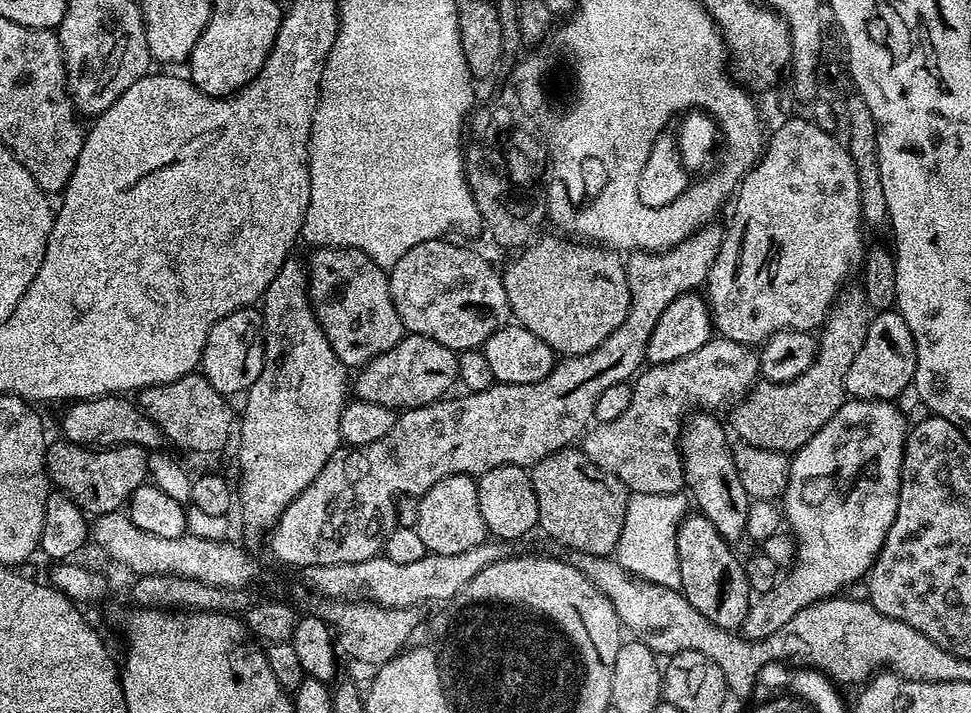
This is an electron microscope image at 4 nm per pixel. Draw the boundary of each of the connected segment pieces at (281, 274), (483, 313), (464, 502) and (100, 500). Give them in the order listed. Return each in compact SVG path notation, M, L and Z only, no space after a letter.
M289 258L282 266L282 270L278 270L274 282L270 282L270 286L264 291L262 297L262 305L264 304L264 308L262 307L264 317L264 365L262 366L262 374L258 374L258 378L251 384L243 397L243 400L245 399L244 417L241 420L239 417L238 420L241 472L240 488L238 484L238 512L240 508L240 516L244 519L245 526L252 532L267 533L272 525L279 520L280 515L286 510L286 506L290 506L290 502L294 502L294 498L298 498L298 494L302 494L302 490L306 490L306 486L310 486L314 482L314 478L318 478L322 466L326 466L329 458L342 447L340 419L342 418L345 403L350 396L350 372L349 369L344 367L344 364L338 358L338 354L334 354L322 326L316 321L312 301L308 298L308 269L303 259L301 261L296 259Z
M451 239L427 240L414 250L406 250L402 258L388 272L390 298L398 318L402 318L405 333L414 336L434 338L442 346L454 353L462 353L471 348L480 348L498 329L509 323L512 311L506 298L504 277L492 269L492 264L484 256L479 256L472 248L463 248L460 244L451 244Z
M454 474L434 482L430 490L426 490L424 495L419 497L418 522L416 523L416 533L418 538L422 538L422 546L425 553L441 556L442 554L462 554L462 550L470 550L474 546L484 543L489 535L486 522L482 518L482 506L478 506L478 486L476 480L470 476Z
M56 438L46 448L49 481L72 497L85 514L115 512L127 505L128 497L138 486L146 483L146 452L143 448L117 446L114 448L85 448L66 439Z

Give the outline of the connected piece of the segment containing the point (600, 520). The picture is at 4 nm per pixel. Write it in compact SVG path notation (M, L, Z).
M576 446L563 448L542 458L537 464L531 465L530 475L534 494L538 498L539 531L572 548L573 553L585 552L587 556L612 556L615 553L622 526L626 522L626 506L630 495L628 487L617 476L594 466L587 454Z

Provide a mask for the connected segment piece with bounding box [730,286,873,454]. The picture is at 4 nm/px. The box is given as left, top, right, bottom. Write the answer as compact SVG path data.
M845 287L819 329L816 357L810 370L788 382L761 379L753 384L731 405L731 431L736 431L739 439L750 446L785 454L797 452L843 406L846 399L846 370L850 370L858 350L862 350L872 318L863 288Z

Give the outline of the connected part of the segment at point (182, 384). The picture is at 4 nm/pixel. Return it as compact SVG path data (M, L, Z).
M202 374L183 376L169 384L145 388L138 403L160 428L160 435L188 452L220 452L234 436L234 416L229 401Z

